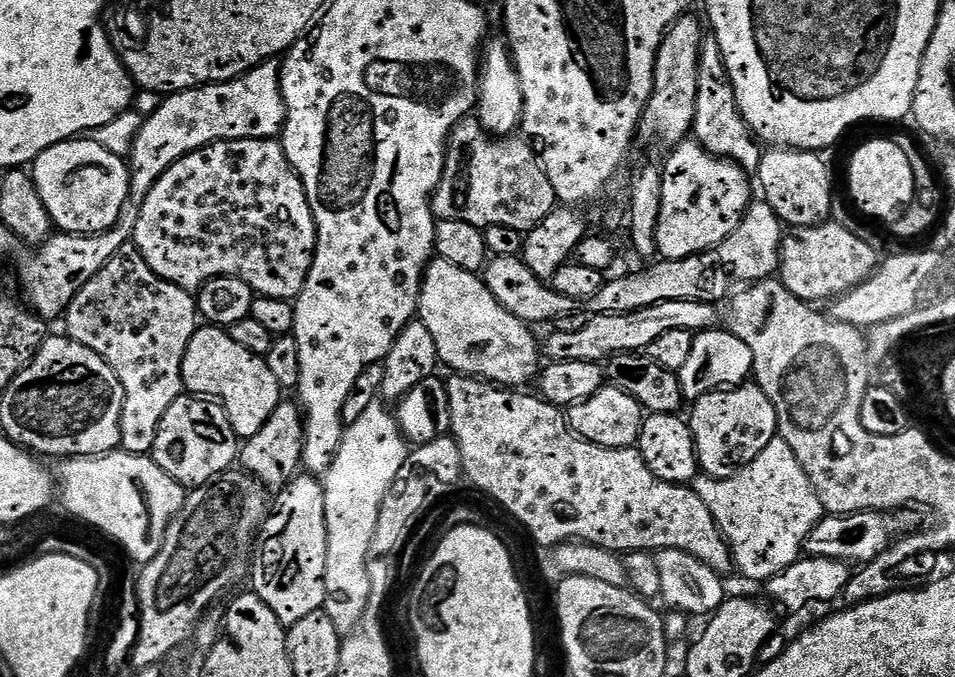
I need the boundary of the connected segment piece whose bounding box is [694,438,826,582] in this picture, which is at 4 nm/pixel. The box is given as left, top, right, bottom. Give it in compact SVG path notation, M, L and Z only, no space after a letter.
M782 438L772 440L770 446L766 446L766 450L762 450L762 454L758 454L754 462L750 462L745 468L739 468L730 478L713 480L707 474L700 474L694 484L700 497L720 519L721 531L732 549L735 571L740 571L748 580L767 582L774 574L786 570L786 566L801 559L810 530L814 530L814 526L826 514L816 485L808 477L807 470L796 457L794 450Z

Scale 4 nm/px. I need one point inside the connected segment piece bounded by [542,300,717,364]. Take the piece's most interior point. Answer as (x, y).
(603, 336)

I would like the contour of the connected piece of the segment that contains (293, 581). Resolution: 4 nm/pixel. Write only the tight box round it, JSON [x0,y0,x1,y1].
[254,474,326,626]

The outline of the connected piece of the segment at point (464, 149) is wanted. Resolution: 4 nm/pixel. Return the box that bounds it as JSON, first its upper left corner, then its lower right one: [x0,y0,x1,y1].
[431,114,558,234]

